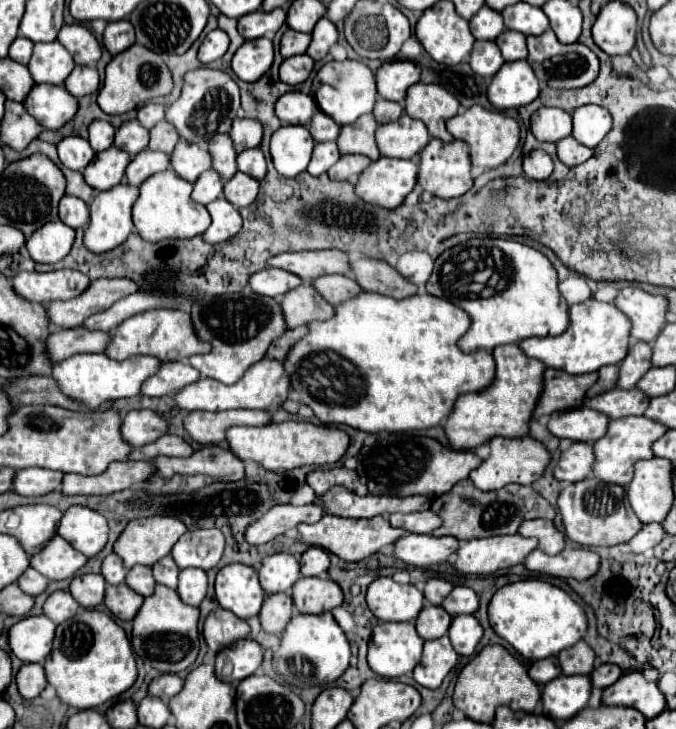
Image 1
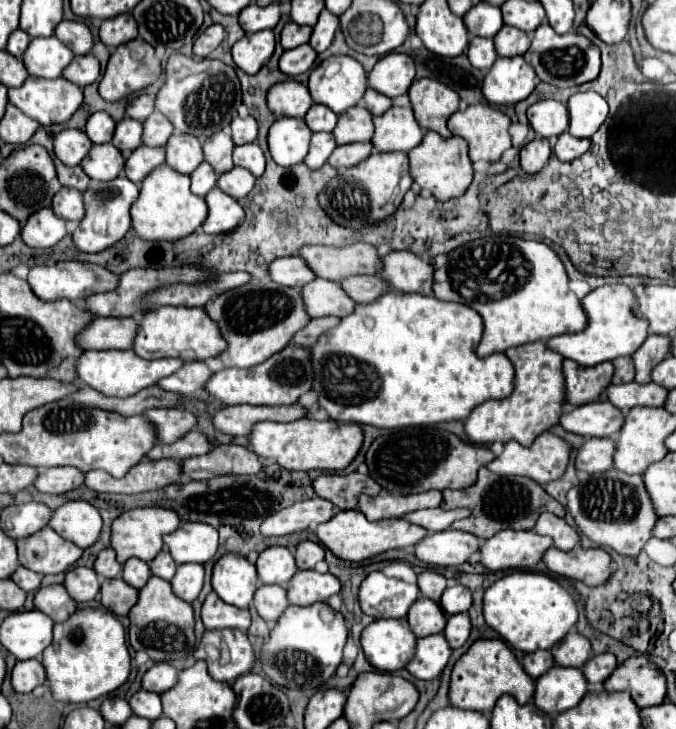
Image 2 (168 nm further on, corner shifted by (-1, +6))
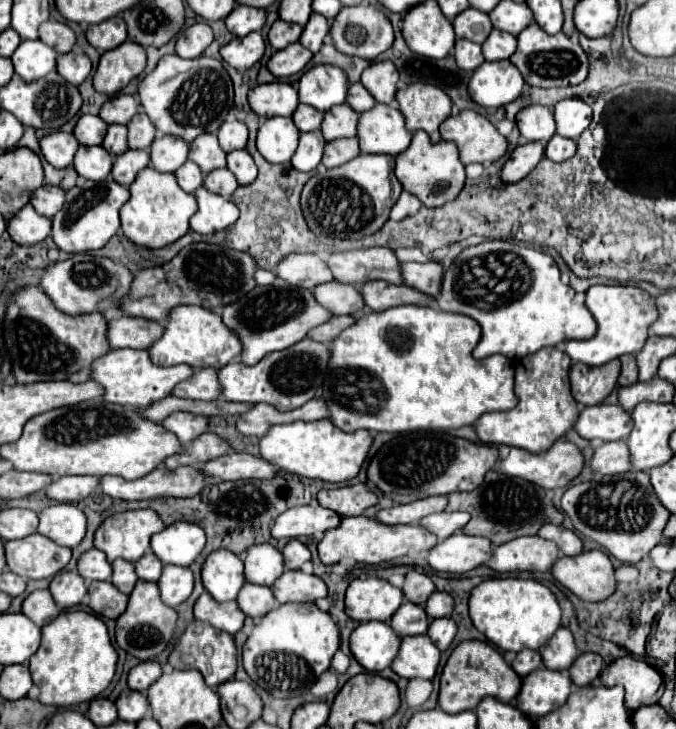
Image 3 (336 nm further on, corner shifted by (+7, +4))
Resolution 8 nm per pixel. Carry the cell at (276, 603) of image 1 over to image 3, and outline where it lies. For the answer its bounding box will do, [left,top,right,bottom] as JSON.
[237,583,275,619]

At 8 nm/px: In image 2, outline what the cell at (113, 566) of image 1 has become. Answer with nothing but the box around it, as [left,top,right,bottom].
[95,547,123,579]

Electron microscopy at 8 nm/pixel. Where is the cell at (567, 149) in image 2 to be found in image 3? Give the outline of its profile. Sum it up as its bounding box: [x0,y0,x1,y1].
[545,135,577,161]

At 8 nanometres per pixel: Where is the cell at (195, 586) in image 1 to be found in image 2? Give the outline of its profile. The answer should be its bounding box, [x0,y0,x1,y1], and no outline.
[171,563,203,601]

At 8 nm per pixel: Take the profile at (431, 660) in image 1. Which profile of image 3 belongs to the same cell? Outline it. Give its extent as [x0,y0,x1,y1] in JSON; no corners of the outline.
[391,635,439,679]

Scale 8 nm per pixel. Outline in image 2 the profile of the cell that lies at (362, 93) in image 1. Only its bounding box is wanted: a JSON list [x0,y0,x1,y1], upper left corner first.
[309,57,367,115]

